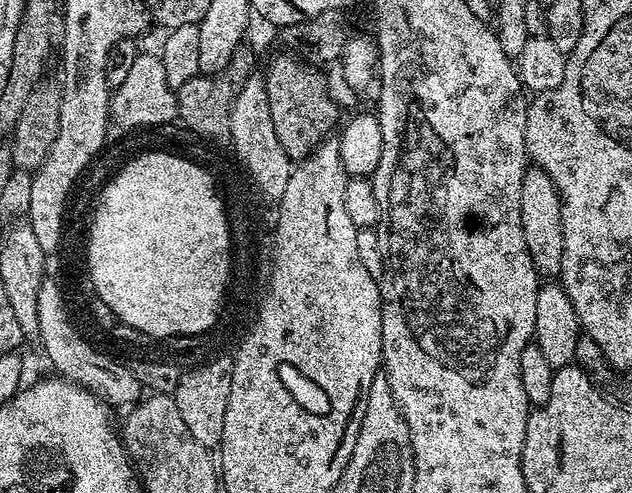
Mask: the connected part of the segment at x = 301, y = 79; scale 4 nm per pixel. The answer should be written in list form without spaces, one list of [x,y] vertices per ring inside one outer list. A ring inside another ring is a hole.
[[[282,54],[272,61],[265,74],[269,117],[273,117],[273,130],[277,133],[277,141],[281,141],[281,149],[285,149],[292,161],[298,161],[336,130],[341,111],[327,95],[324,76],[320,72],[318,75],[314,66],[300,61],[294,54]]]

